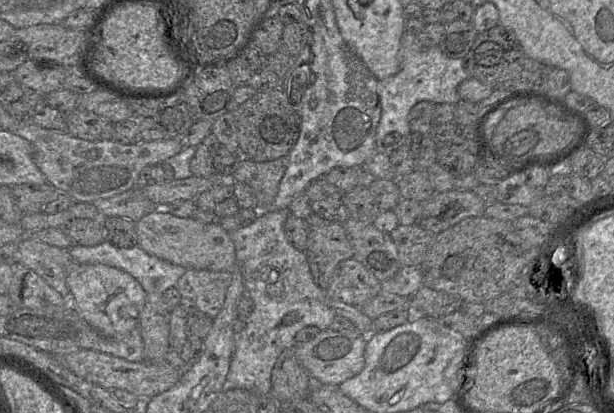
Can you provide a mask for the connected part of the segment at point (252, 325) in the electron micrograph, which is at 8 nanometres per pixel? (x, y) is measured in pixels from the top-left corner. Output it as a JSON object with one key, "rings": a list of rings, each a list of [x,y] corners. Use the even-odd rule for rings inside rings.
{"rings":[[[259,210],[259,216],[252,223],[230,232],[245,292],[252,298],[254,309],[247,317],[245,328],[234,333],[234,353],[225,389],[245,389],[258,396],[265,396],[271,395],[271,373],[276,362],[285,350],[295,347],[297,333],[308,326],[326,330],[336,314],[326,304],[326,290],[314,281],[305,252],[296,249],[285,235],[284,224],[289,211]],[[266,268],[277,272],[276,276],[267,276],[270,280],[278,279],[271,293],[266,282],[259,278],[259,271]]]}

